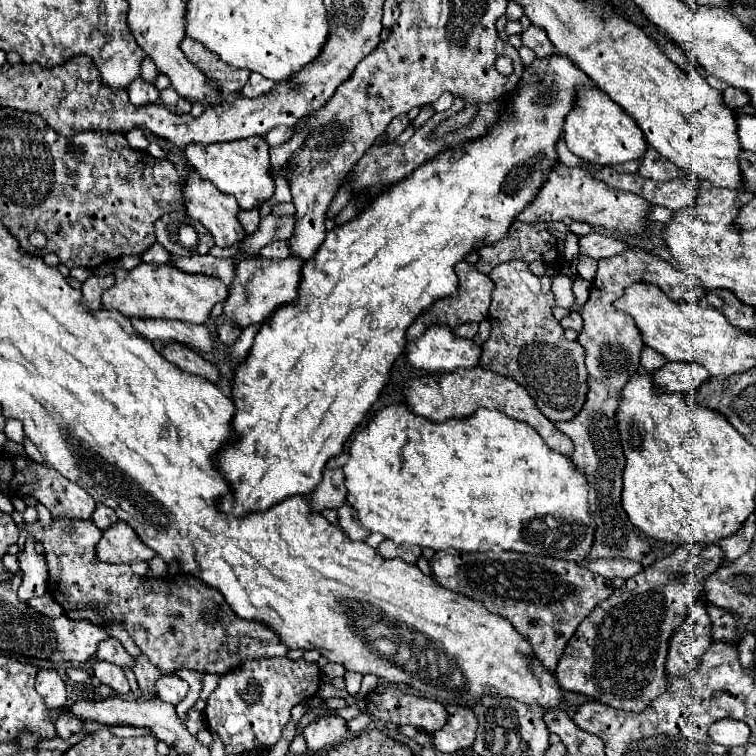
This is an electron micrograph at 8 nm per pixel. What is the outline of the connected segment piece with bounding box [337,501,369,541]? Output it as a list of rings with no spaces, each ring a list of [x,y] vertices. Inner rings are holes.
[[[345,501],[339,509],[337,509],[337,517],[339,517],[339,525],[343,527],[343,531],[349,535],[351,541],[365,541],[365,537],[369,535],[369,529],[365,529],[357,517],[353,515],[353,507]]]

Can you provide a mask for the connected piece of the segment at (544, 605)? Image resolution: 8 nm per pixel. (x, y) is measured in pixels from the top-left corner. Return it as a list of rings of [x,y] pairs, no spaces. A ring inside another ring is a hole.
[[[515,551],[469,553],[467,561],[461,563],[453,577],[435,577],[435,581],[445,589],[459,591],[475,601],[481,601],[491,613],[509,619],[513,627],[529,639],[535,657],[549,671],[555,671],[557,661],[577,625],[593,611],[597,603],[613,593],[611,581],[607,583],[601,575],[595,575],[573,561],[533,557]]]

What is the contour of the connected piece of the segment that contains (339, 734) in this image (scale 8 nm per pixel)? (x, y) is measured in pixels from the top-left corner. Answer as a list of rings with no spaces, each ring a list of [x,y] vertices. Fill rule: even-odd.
[[[321,717],[315,719],[313,723],[309,723],[303,729],[305,741],[307,741],[307,749],[321,753],[327,751],[339,743],[345,741],[347,737],[347,727],[345,727],[345,719],[341,717]]]

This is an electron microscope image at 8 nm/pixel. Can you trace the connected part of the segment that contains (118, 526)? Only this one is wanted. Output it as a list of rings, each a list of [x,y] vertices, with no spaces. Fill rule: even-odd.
[[[117,521],[113,527],[103,531],[101,541],[97,543],[97,557],[105,563],[149,561],[155,555],[157,553],[145,547],[137,533],[125,521]]]

